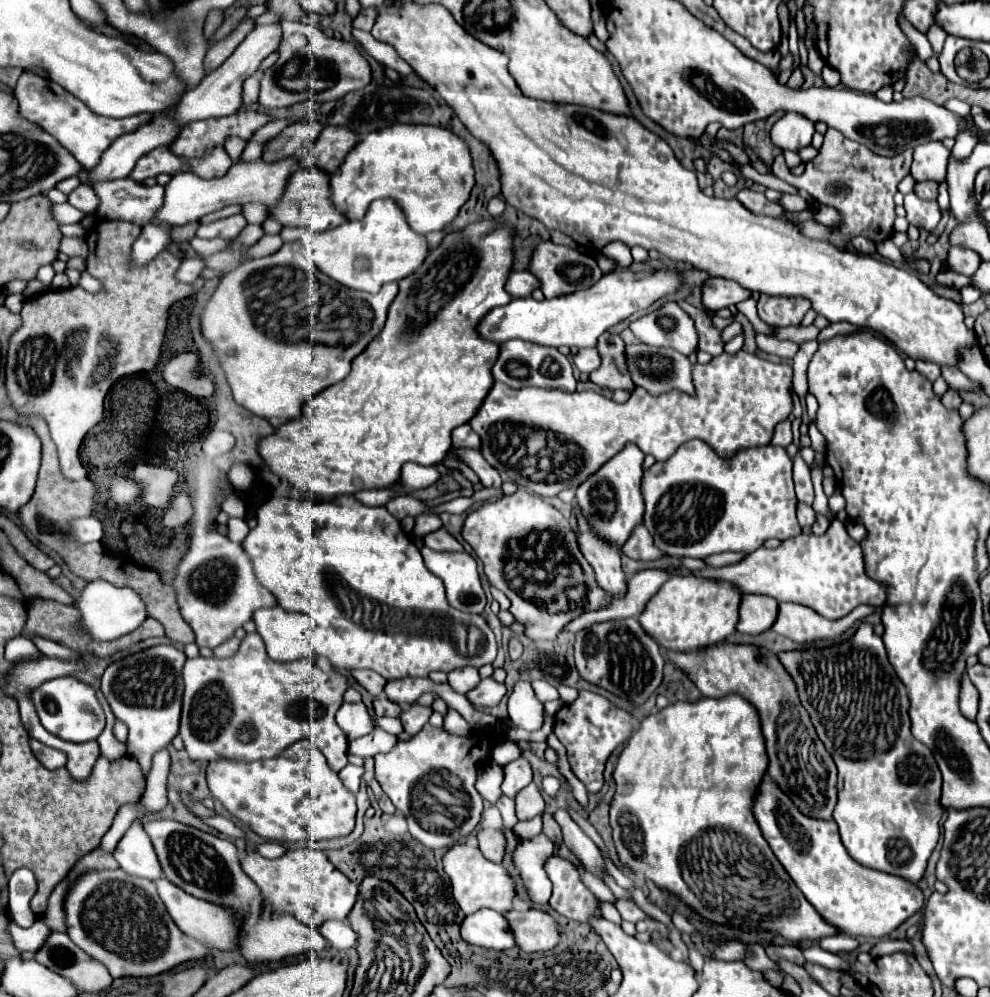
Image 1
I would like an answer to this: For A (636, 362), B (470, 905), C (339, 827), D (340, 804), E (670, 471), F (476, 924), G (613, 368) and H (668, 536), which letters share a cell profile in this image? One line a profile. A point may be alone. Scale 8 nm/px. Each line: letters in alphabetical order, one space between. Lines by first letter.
A
B
C D
E H
F
G

